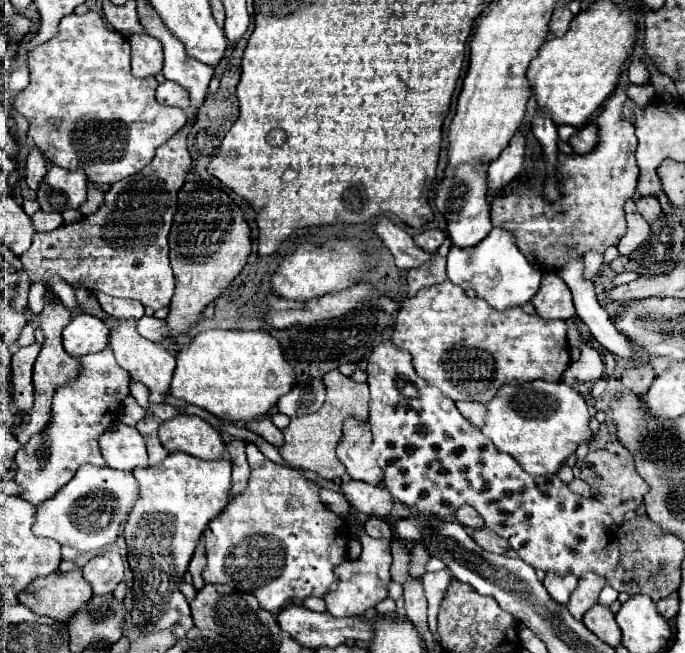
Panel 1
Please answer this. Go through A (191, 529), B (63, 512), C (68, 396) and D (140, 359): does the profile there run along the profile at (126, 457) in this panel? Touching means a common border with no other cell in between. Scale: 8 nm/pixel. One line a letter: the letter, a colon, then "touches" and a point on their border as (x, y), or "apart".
A: touches (141, 467)
B: touches (118, 469)
C: touches (99, 442)
D: apart

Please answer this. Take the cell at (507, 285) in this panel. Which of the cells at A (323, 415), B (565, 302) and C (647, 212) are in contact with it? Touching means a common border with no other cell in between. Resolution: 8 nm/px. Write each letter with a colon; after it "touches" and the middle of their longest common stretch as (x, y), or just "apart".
A: apart
B: touches (539, 288)
C: apart

